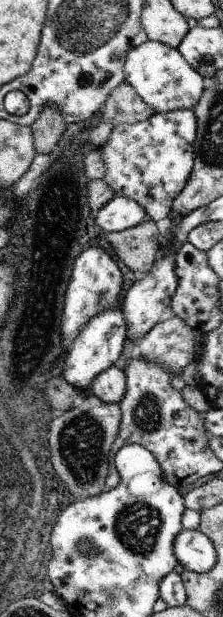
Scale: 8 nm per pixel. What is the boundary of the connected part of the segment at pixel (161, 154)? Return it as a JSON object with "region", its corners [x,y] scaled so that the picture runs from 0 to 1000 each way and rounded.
{"region":[[[865,177],[691,183],[650,196],[529,201],[444,240],[475,267],[462,293],[502,303],[516,318],[561,318],[637,332],[668,357],[744,353],[861,280],[879,206]]]}

